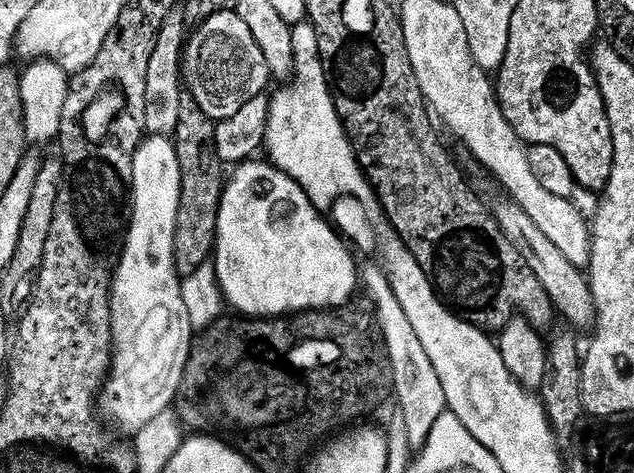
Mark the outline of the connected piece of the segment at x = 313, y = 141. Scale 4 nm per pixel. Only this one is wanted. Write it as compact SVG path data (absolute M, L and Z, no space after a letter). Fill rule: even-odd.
M307 20L292 26L292 45L292 86L284 86L276 95L268 98L268 119L262 143L263 149L268 149L267 161L290 175L321 212L327 211L327 206L343 194L357 198L360 201L359 210L346 206L336 211L332 220L339 231L345 235L351 234L362 249L368 250L376 240L371 220L378 203L368 179L360 169L353 143L349 142L344 132L344 123L332 103L314 28Z

